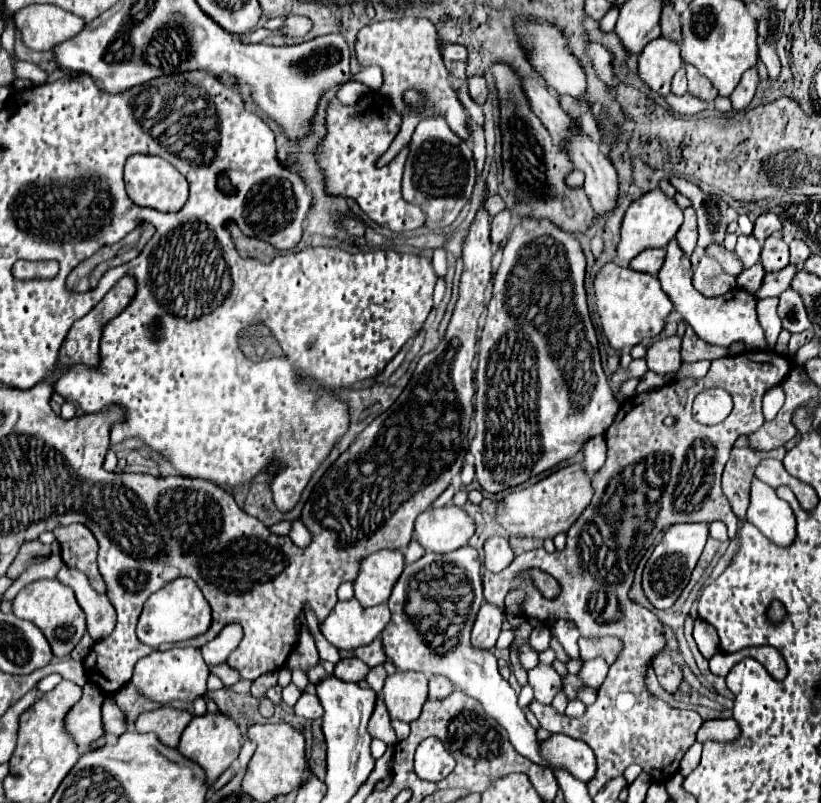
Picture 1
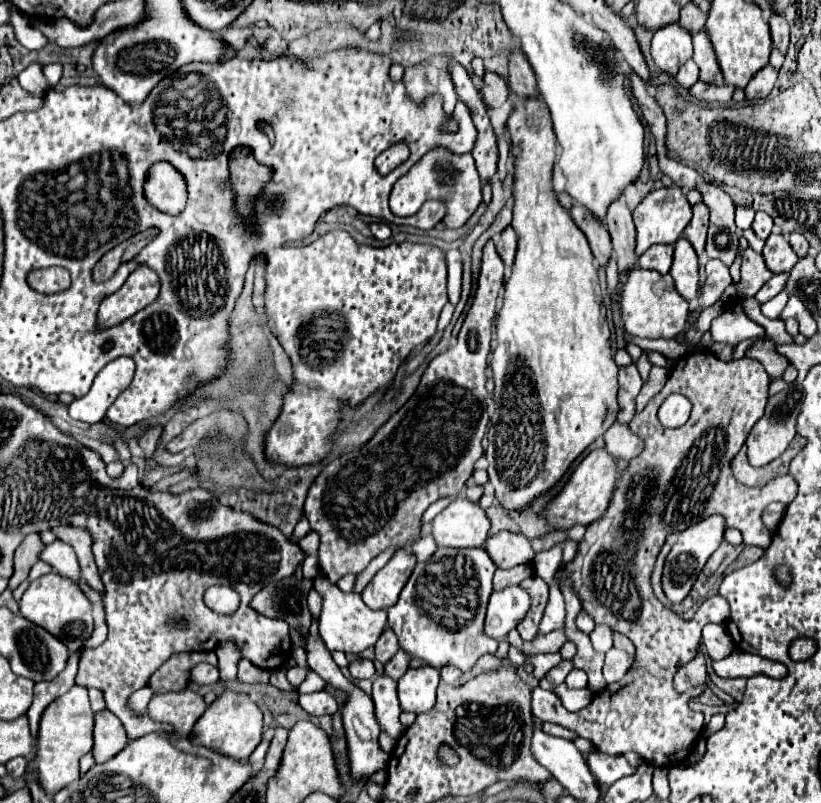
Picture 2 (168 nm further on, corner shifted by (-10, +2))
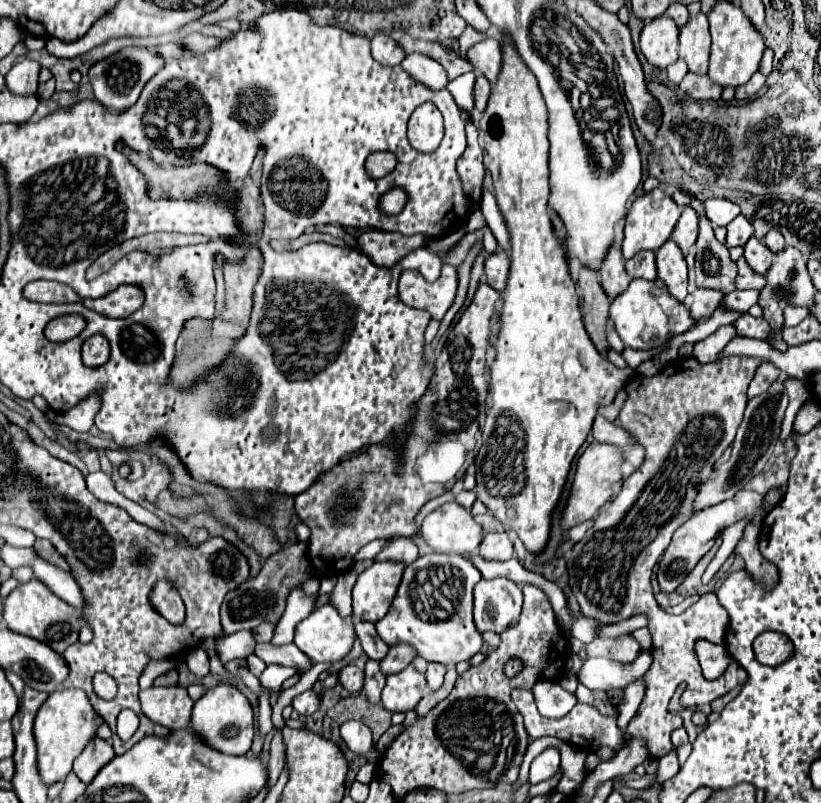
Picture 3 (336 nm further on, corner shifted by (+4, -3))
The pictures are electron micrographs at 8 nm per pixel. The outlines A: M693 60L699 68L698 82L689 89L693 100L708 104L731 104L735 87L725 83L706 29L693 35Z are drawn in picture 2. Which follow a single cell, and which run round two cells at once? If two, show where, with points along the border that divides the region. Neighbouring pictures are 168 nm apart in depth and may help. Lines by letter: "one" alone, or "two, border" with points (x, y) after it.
A: two, border (699, 79), (706, 83), (724, 83)

